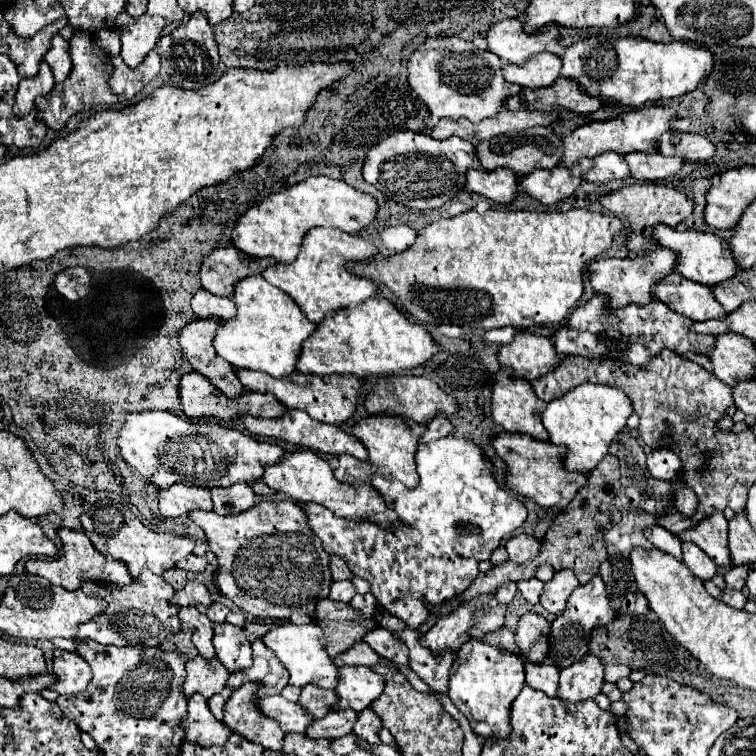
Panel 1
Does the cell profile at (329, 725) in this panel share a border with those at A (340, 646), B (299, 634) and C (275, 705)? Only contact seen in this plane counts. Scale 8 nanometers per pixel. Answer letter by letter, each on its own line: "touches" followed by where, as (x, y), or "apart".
A: apart
B: apart
C: touches (309, 725)

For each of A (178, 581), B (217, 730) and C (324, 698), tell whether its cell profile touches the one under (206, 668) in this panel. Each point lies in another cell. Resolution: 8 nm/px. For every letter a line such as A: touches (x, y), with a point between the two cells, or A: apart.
A: apart
B: touches (199, 694)
C: apart

